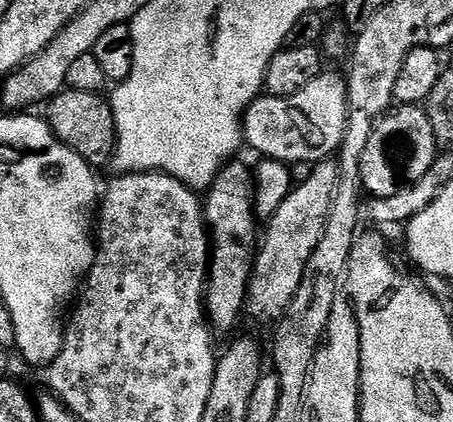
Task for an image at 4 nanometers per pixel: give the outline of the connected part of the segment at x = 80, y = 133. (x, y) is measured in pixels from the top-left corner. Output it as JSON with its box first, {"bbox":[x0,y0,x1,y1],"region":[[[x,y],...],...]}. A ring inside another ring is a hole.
{"bbox":[48,88,117,168],"region":[[[66,88],[54,96],[48,106],[48,124],[64,146],[70,146],[79,158],[85,159],[94,168],[110,165],[117,153],[117,125],[108,97]]]}

